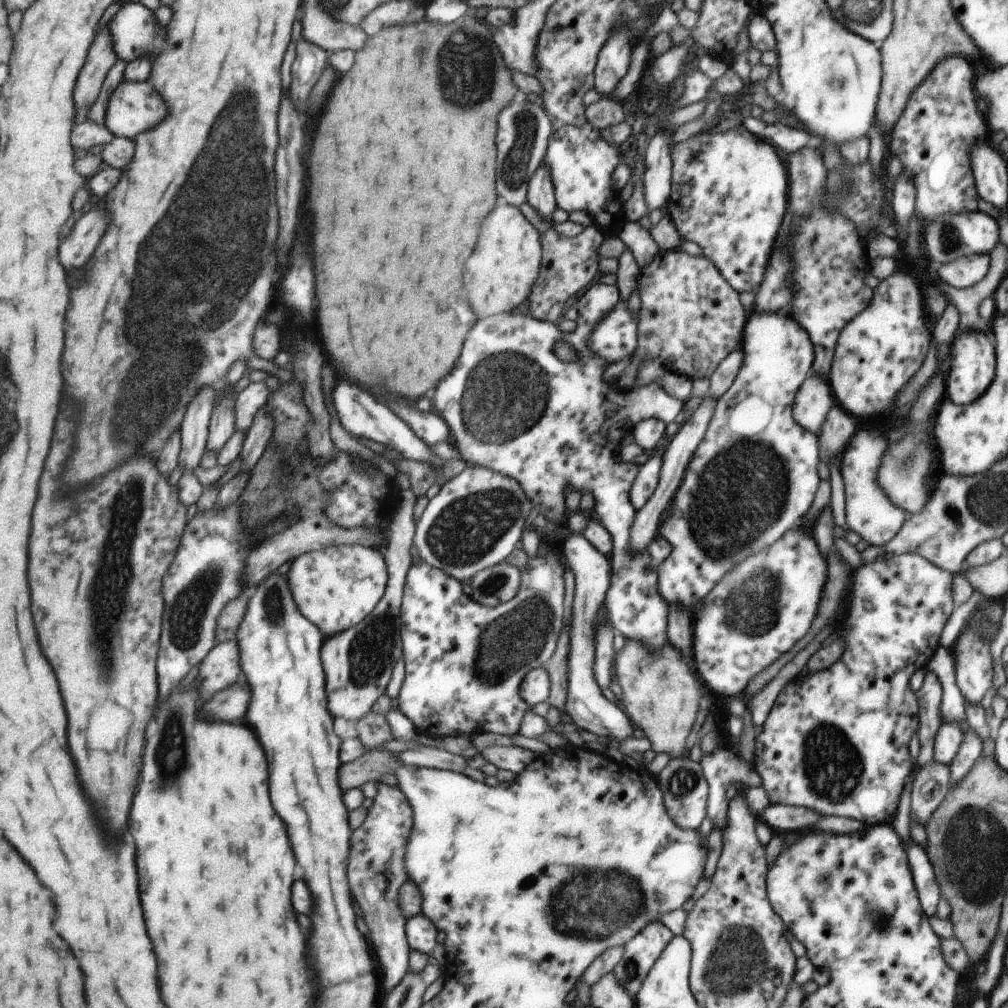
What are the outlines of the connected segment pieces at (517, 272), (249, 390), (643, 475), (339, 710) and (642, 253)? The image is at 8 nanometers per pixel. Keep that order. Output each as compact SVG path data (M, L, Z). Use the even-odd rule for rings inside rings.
M503 197L487 224L483 224L483 236L479 236L479 248L465 264L463 284L467 288L469 302L479 318L489 319L504 312L515 311L529 300L535 283L542 274L542 234L523 216L518 206L509 204Z
M259 380L250 382L239 392L236 404L236 428L245 434L253 424L255 415L269 400L269 386Z
M651 455L649 460L638 466L638 473L629 491L629 500L635 510L639 510L653 494L658 481L662 456Z
M409 487L400 492L398 509L389 523L390 541L385 548L389 582L386 594L379 601L377 610L371 612L369 620L363 624L349 628L339 636L333 636L323 644L323 666L325 666L326 693L331 714L344 719L355 720L372 711L374 704L387 692L387 684L391 682L393 665L405 659L405 648L402 637L402 604L404 588L409 569L413 564L411 544L417 530L417 522L413 518L413 510L417 504L417 494Z
M627 221L621 225L615 236L631 251L638 268L647 266L660 253L653 237L637 221Z

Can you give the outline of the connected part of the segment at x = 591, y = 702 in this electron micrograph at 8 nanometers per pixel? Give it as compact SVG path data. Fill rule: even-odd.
M572 533L565 538L565 542L561 544L561 550L565 564L575 576L575 595L568 656L569 694L566 704L567 714L571 716L578 728L597 734L601 738L607 738L605 754L609 758L619 761L623 756L619 754L618 747L625 739L632 736L633 726L628 716L617 708L615 703L611 703L603 697L602 689L596 683L593 672L594 640L592 637L594 636L594 623L596 622L596 614L604 604L604 598L610 583L610 561L608 557L597 552L597 549L587 542L587 537L581 533Z

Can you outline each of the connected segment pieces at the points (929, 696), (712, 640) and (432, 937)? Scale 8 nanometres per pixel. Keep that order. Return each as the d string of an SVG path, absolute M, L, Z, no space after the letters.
M927 668L920 688L914 693L917 699L919 715L917 736L919 738L920 749L916 760L917 768L919 768L932 758L934 736L940 723L938 708L942 690L935 673Z
M791 528L783 540L773 542L731 568L731 572L727 572L727 576L723 576L723 580L711 588L711 596L703 596L701 608L695 614L697 622L693 622L691 650L701 682L721 699L737 696L737 692L741 692L757 672L761 672L767 664L785 654L799 638L803 638L815 616L825 580L825 558L819 554L815 540L801 528Z
M425 913L412 916L408 919L406 933L412 950L418 950L430 954L437 946L439 940L439 929L436 922Z

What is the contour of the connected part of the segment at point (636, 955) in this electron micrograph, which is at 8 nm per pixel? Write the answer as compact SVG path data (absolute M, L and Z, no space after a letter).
M653 920L624 944L623 954L612 973L631 998L669 940L671 932L659 920Z

